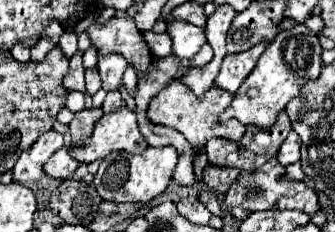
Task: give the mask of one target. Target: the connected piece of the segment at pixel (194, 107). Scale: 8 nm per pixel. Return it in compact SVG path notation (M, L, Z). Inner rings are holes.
M172 80L164 90L160 90L150 106L148 106L148 120L168 126L168 128L176 128L180 134L184 134L184 138L192 144L194 150L202 150L206 146L206 142L210 138L226 138L232 142L240 142L244 136L244 124L240 124L238 120L228 120L226 124L220 124L220 114L230 106L232 96L226 90L220 90L216 86L212 86L204 96L196 96L192 94L190 88L186 88L182 84L182 80Z

